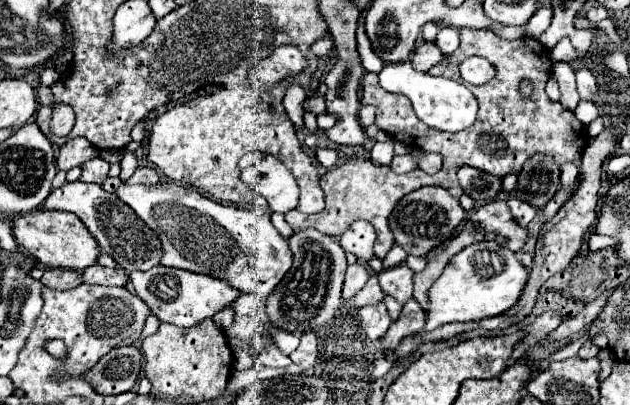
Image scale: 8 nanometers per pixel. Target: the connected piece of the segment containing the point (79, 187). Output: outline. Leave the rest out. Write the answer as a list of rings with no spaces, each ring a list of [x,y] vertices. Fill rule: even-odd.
[[[65,182],[61,188],[51,190],[51,194],[45,198],[41,210],[65,210],[73,212],[81,218],[81,222],[91,230],[91,234],[97,238],[101,250],[109,254],[123,270],[149,270],[159,264],[161,258],[161,242],[157,234],[141,222],[141,218],[117,198],[117,194],[105,192],[99,184],[87,184],[87,182]]]

